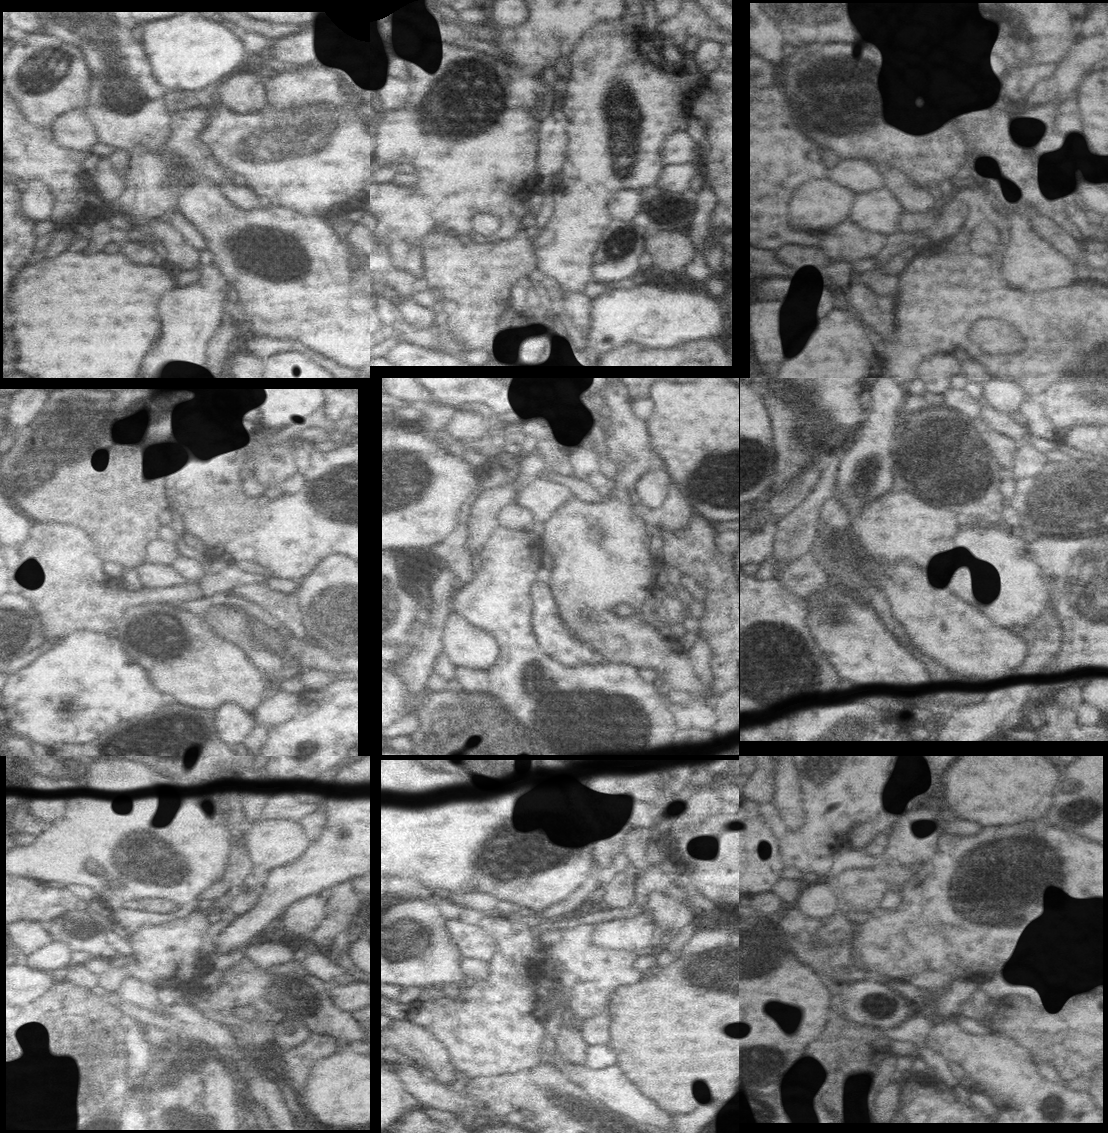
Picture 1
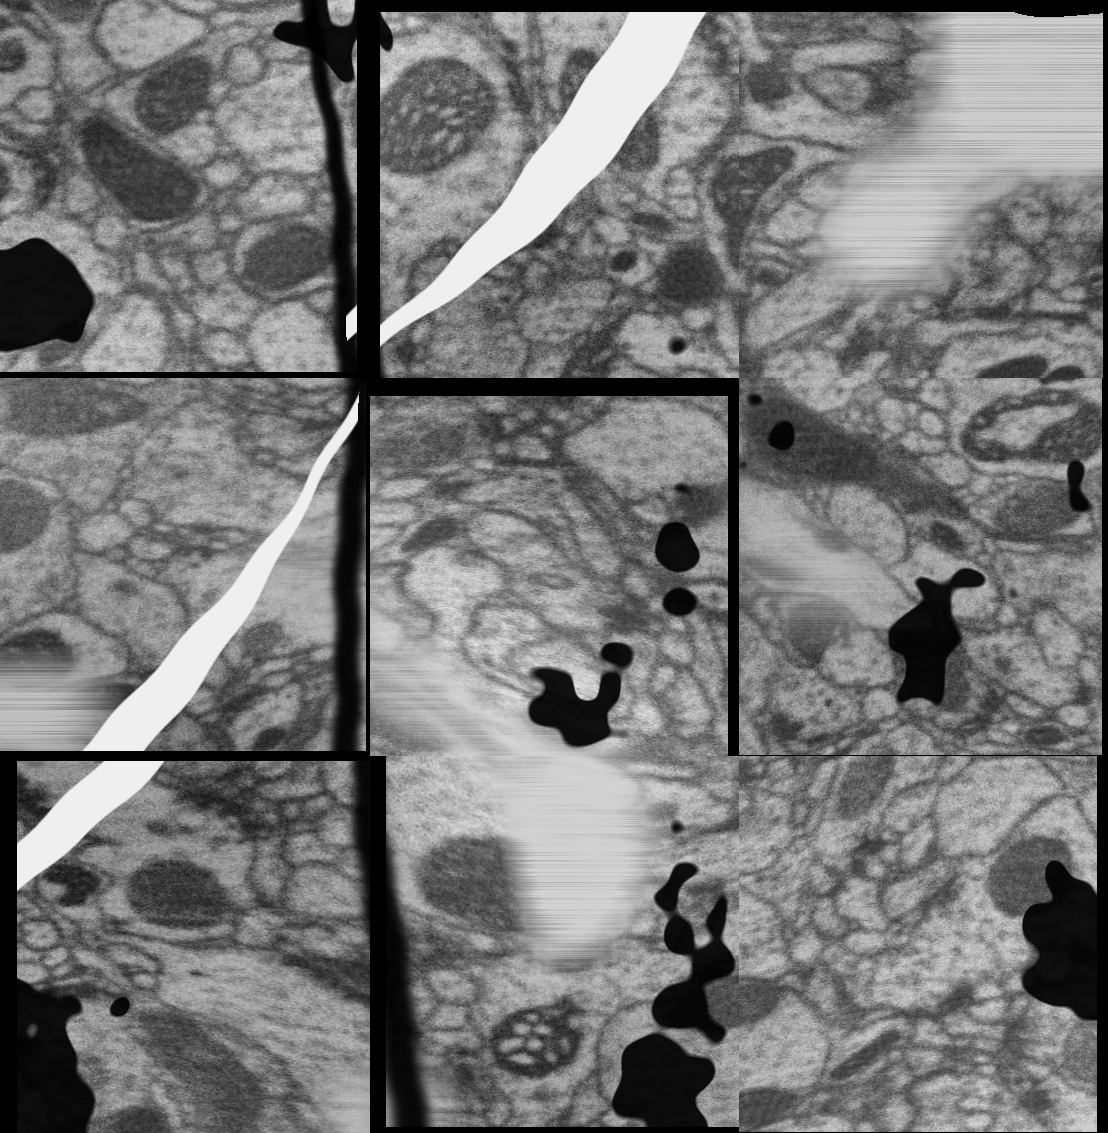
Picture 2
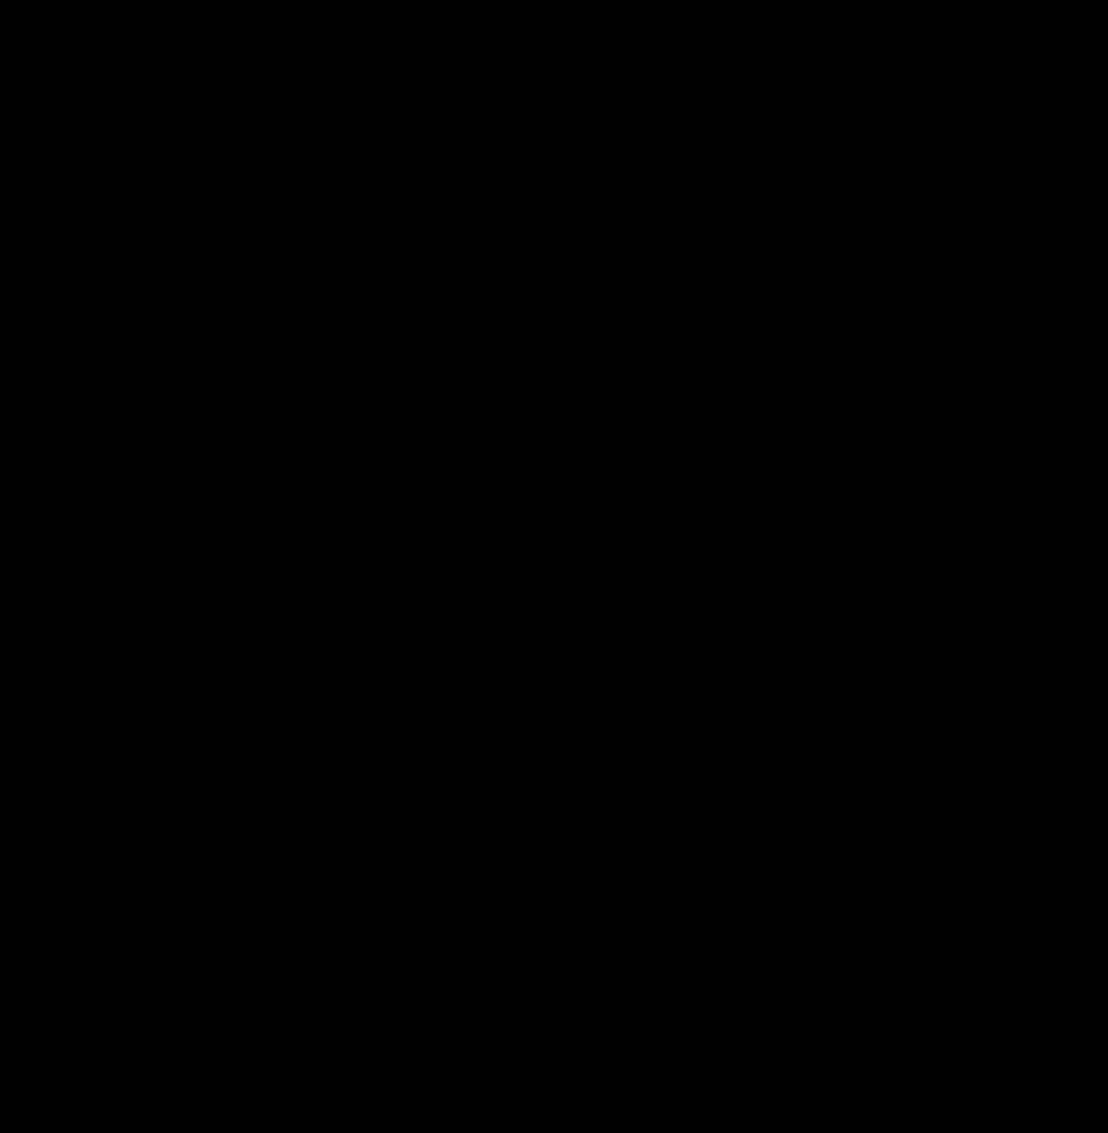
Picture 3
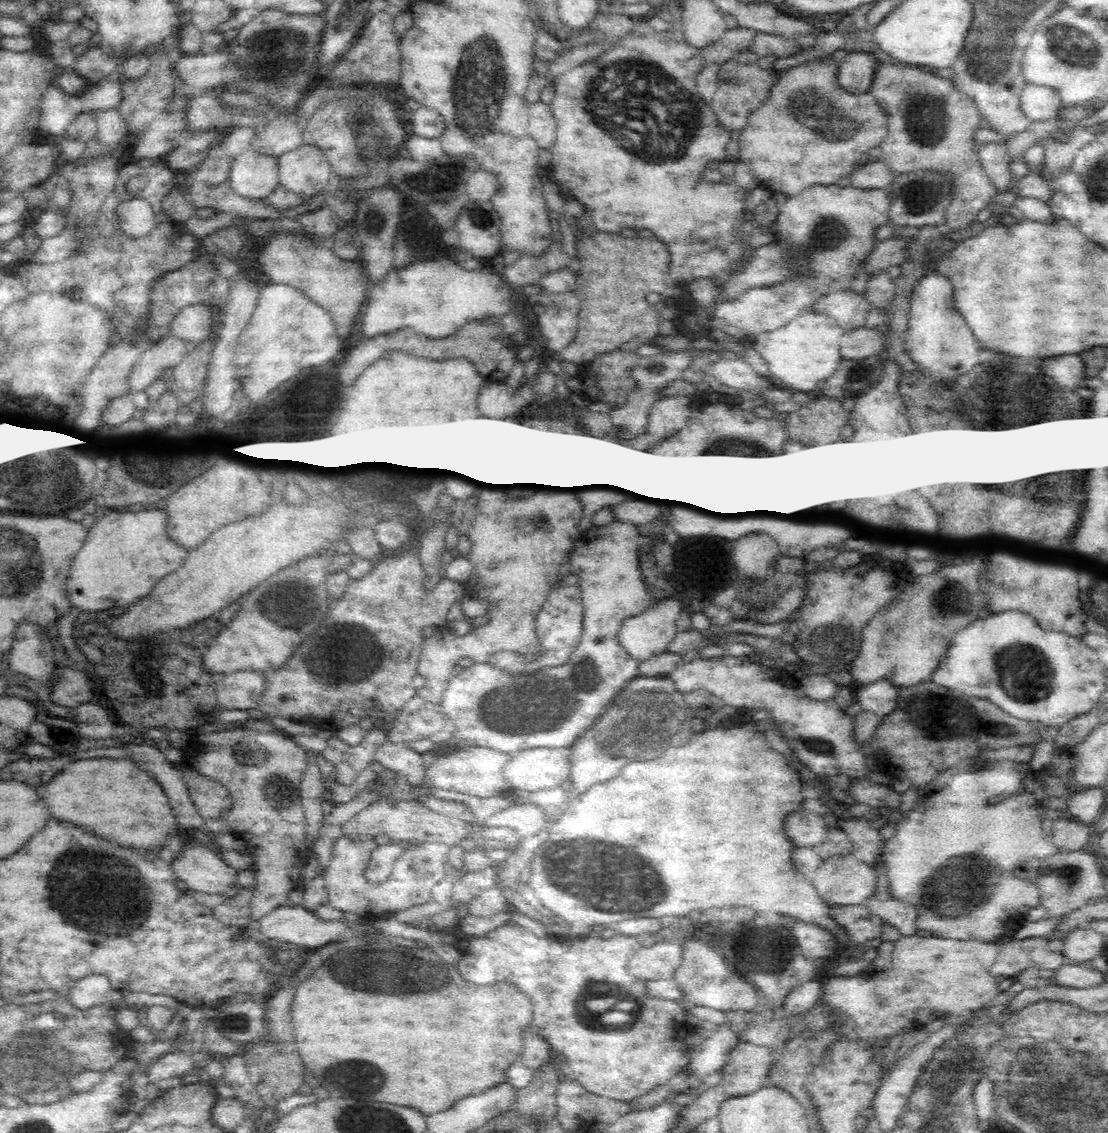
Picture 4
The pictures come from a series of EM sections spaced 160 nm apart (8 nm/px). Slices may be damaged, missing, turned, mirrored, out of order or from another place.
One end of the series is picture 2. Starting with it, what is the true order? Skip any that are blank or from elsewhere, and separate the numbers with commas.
2, 4, 1

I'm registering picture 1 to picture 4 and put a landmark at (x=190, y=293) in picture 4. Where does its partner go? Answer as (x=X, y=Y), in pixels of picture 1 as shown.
(x=926, y=308)

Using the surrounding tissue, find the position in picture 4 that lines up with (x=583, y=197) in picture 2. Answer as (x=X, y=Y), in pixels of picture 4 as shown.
(x=527, y=149)

